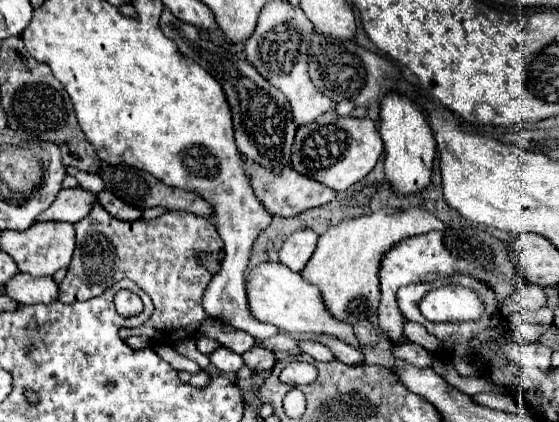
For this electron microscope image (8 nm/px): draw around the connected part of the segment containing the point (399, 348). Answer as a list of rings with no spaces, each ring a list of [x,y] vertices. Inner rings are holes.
[[[416,343],[394,345],[391,351],[395,358],[400,358],[416,367],[424,368],[432,365],[433,356]]]

